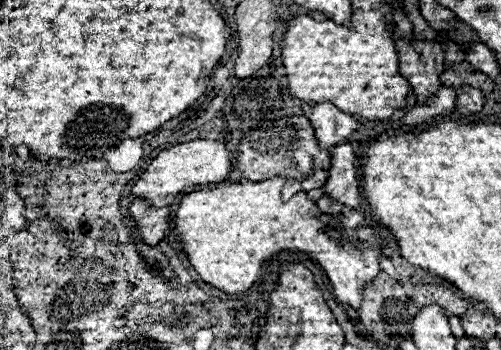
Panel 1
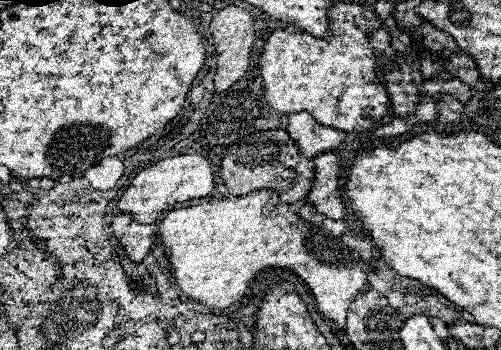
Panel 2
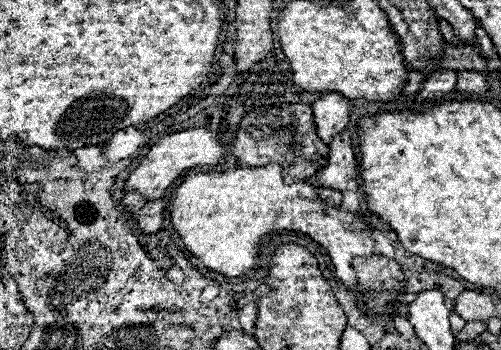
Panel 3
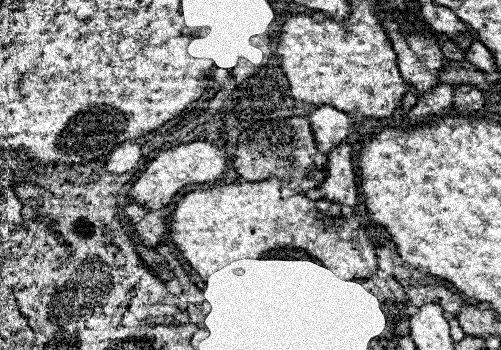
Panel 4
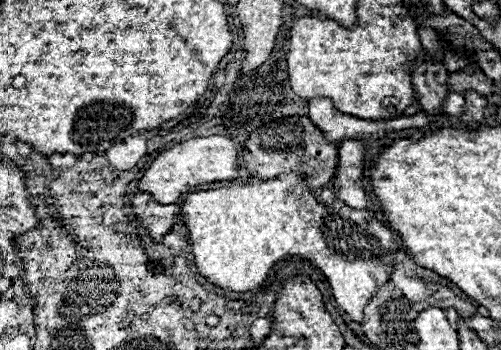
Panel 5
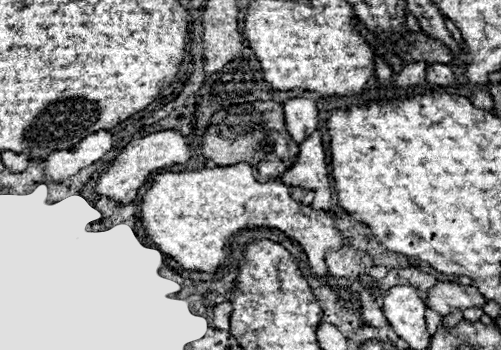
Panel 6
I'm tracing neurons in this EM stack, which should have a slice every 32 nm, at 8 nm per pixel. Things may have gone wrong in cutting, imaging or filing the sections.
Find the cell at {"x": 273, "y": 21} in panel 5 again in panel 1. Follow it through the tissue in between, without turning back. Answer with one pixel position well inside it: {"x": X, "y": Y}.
{"x": 255, "y": 20}

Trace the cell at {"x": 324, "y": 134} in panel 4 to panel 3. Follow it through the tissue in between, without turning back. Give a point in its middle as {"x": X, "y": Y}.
{"x": 332, "y": 115}

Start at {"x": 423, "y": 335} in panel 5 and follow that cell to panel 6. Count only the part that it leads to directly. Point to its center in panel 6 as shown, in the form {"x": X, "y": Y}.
{"x": 405, "y": 311}

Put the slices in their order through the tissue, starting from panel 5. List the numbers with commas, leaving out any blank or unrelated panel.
5, 2, 1, 4, 3, 6

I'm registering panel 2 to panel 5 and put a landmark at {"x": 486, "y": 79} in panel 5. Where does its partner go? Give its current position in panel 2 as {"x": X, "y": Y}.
{"x": 463, "y": 86}

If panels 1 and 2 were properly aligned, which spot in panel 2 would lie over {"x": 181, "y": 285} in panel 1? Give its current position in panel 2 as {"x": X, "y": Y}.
{"x": 165, "y": 303}

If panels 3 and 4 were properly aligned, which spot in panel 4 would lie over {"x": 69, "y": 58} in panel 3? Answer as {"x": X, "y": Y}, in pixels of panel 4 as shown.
{"x": 66, "y": 74}

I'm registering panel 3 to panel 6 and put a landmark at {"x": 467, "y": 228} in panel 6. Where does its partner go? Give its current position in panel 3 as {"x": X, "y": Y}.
{"x": 493, "y": 235}

